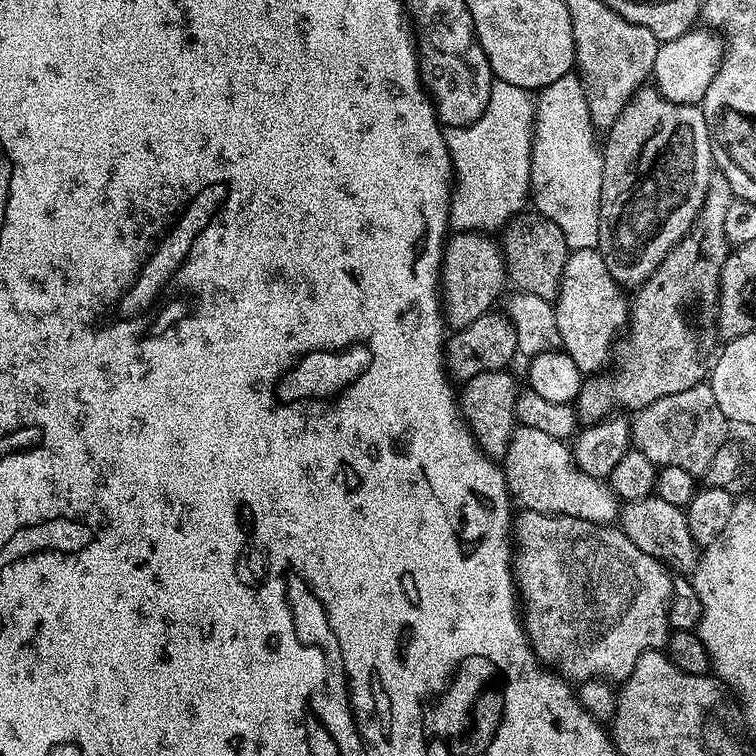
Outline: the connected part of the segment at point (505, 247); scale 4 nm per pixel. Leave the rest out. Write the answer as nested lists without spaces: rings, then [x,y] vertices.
[[[535,210],[519,212],[502,229],[498,243],[504,254],[504,264],[508,267],[508,279],[520,292],[529,292],[539,298],[555,301],[560,289],[562,270],[568,261],[570,251],[566,238],[550,218]]]

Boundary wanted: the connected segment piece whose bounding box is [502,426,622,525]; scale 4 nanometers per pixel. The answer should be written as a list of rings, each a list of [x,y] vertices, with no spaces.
[[[517,427],[508,444],[502,467],[504,477],[508,482],[508,491],[511,492],[513,501],[521,509],[529,512],[541,512],[547,516],[573,516],[591,524],[611,525],[619,517],[622,504],[615,491],[611,487],[607,488],[607,483],[604,480],[595,480],[593,476],[587,476],[576,465],[571,447],[558,438],[550,438],[550,434],[545,434],[542,430]]]

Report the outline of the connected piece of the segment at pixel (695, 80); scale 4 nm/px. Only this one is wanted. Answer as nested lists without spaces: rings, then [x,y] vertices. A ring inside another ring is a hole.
[[[693,30],[660,45],[650,76],[654,87],[670,102],[699,105],[710,82],[714,82],[714,74],[724,57],[725,41],[711,31],[703,31]]]

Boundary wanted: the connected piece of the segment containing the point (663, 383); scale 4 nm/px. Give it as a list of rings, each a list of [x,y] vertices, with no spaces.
[[[714,174],[692,229],[672,247],[670,254],[666,254],[648,281],[635,289],[630,300],[630,315],[623,337],[625,340],[621,339],[614,348],[612,372],[593,375],[581,383],[580,392],[574,401],[574,411],[581,421],[603,420],[613,410],[624,410],[620,408],[639,410],[650,406],[650,402],[658,402],[658,398],[666,398],[666,394],[680,394],[682,390],[690,390],[690,386],[705,383],[710,372],[710,361],[718,348],[718,305],[722,299],[720,275],[730,255],[726,238],[726,213],[733,199],[731,182],[720,174]]]

